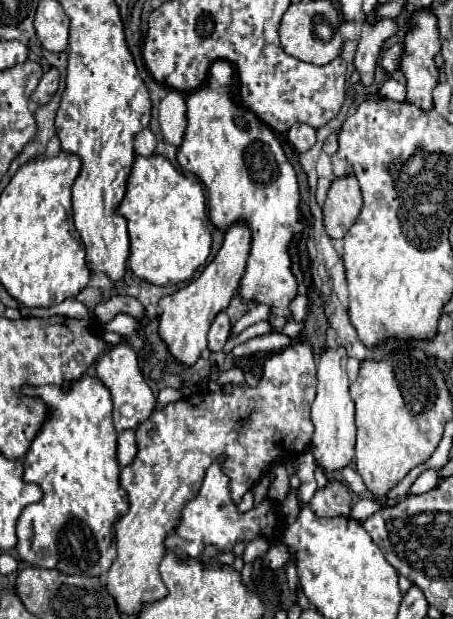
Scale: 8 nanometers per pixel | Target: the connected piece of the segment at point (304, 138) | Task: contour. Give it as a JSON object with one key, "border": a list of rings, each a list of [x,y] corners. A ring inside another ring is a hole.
{"border":[[[294,125],[288,131],[288,141],[294,145],[314,145],[316,143],[316,131],[310,125]]]}

